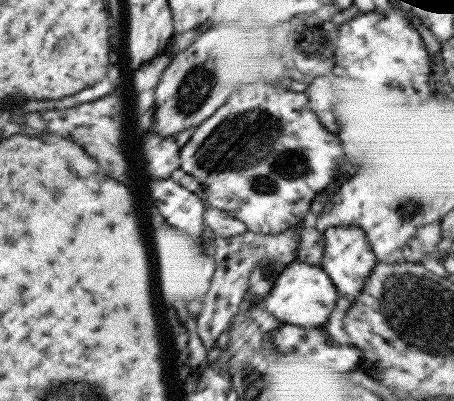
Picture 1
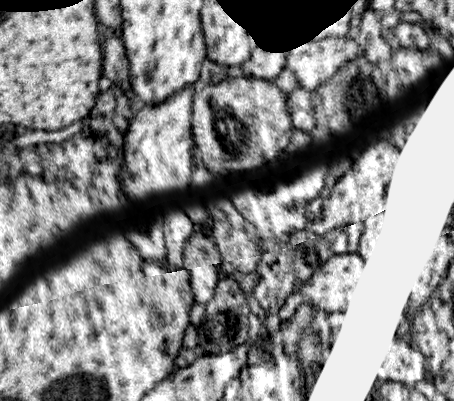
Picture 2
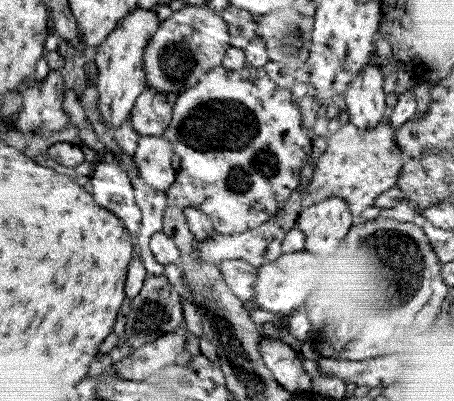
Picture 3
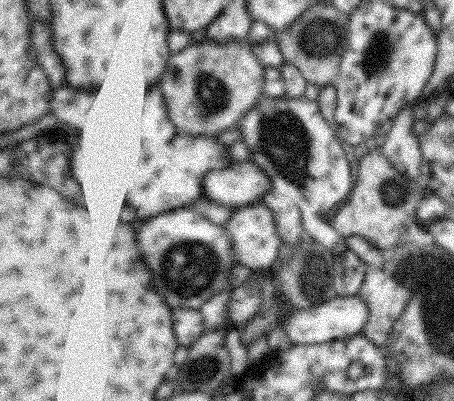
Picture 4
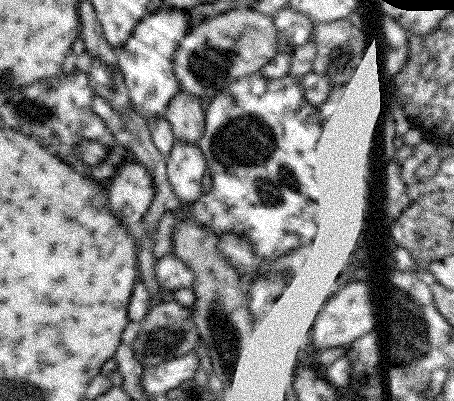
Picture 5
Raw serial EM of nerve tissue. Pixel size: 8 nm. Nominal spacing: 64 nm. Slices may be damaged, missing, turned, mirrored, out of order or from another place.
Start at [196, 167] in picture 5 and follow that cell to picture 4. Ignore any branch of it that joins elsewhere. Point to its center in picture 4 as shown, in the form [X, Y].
[257, 244]

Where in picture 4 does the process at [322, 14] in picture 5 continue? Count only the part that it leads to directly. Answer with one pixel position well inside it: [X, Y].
[278, 8]

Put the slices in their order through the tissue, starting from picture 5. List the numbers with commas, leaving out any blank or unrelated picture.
5, 3, 1, 2, 4

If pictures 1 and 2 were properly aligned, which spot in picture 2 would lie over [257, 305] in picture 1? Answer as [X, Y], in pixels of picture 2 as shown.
[306, 292]

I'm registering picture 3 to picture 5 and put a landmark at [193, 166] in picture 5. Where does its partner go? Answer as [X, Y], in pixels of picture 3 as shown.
[159, 151]

